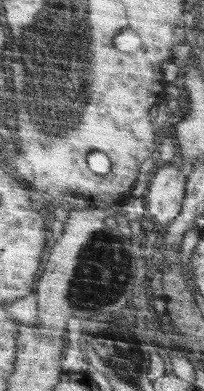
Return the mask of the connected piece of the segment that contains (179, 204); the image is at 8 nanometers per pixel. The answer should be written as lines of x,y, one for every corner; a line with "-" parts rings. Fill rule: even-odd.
162,163
152,172
144,197
156,227
168,226
183,210
185,182
188,182
183,171
183,168

